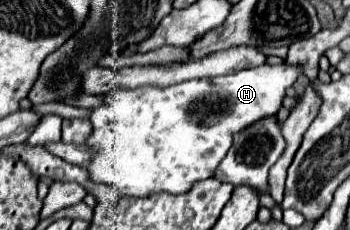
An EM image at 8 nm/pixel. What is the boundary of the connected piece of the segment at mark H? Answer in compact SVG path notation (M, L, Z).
M286 62L280 66L256 66L248 70L240 70L230 76L216 78L194 78L186 82L178 82L172 86L138 86L132 90L112 90L106 94L104 102L92 108L92 134L88 136L86 148L92 152L90 162L84 166L88 170L88 178L96 184L110 184L120 192L120 196L152 196L160 192L168 194L184 194L196 182L212 178L218 164L226 156L232 146L232 138L236 132L252 126L252 122L274 118L282 108L282 100L286 96L286 88L290 88L300 70L296 66L288 66Z

